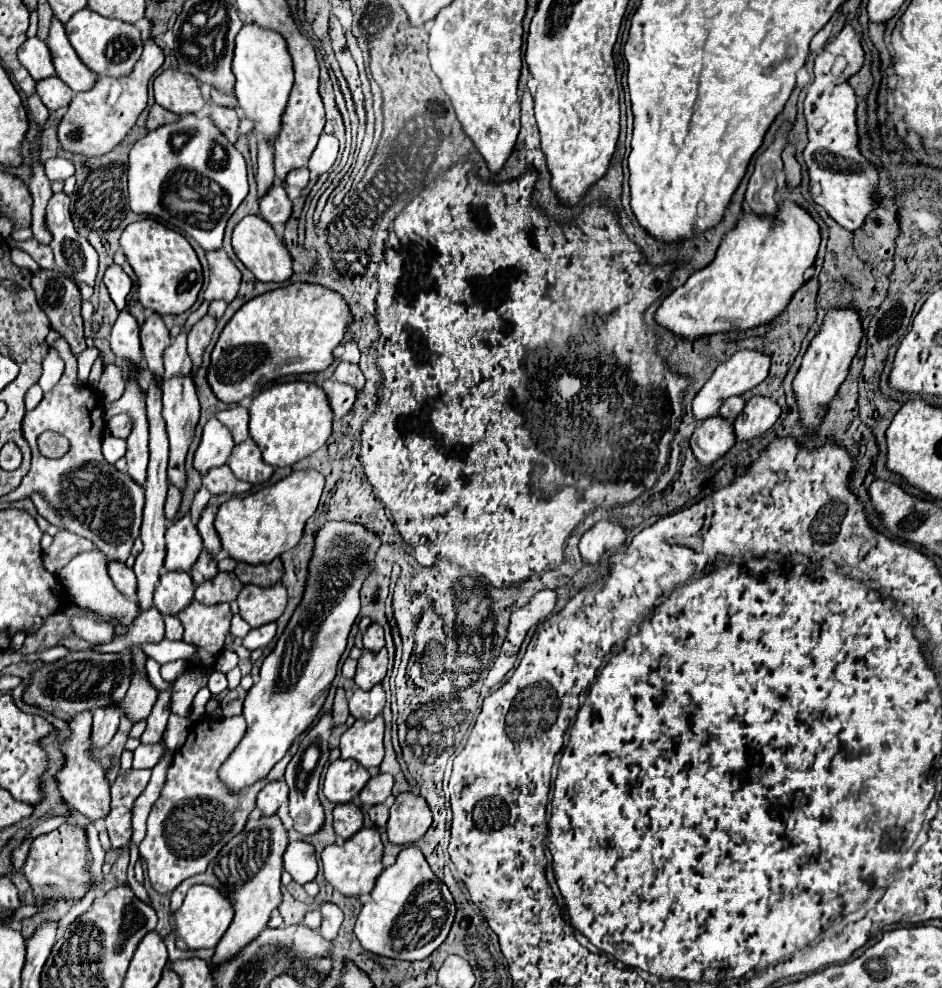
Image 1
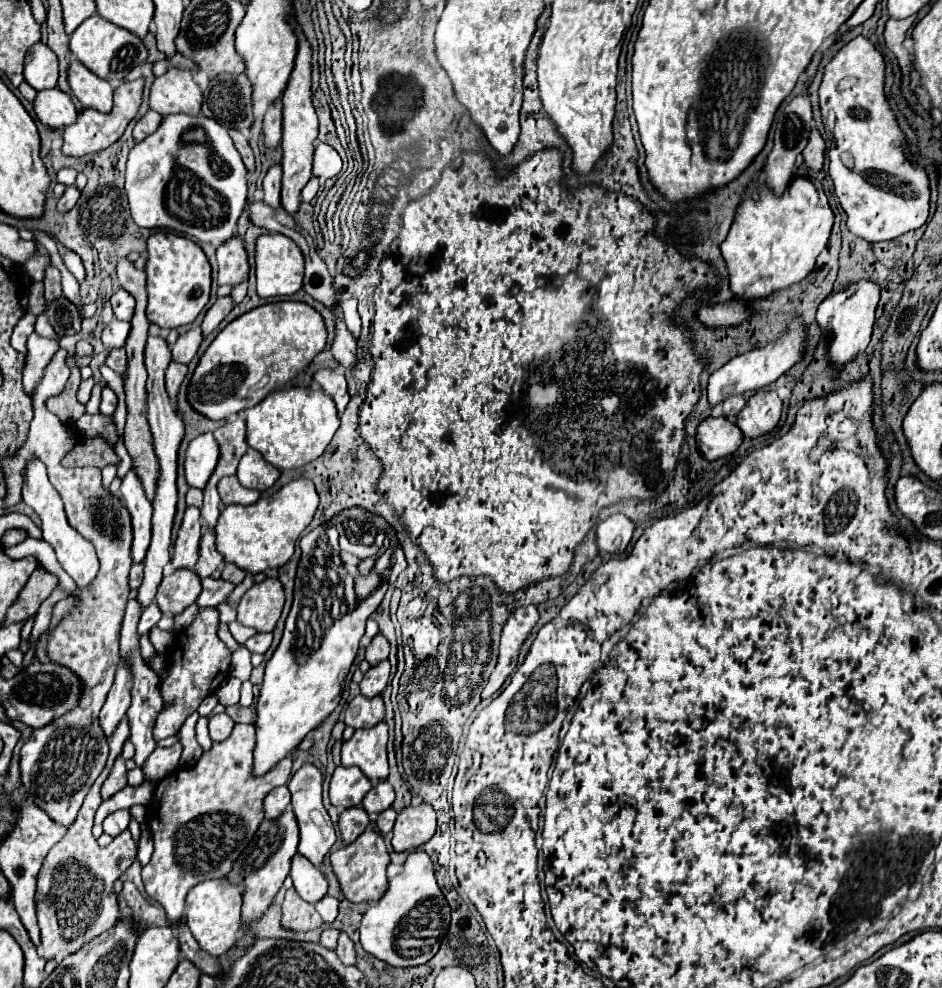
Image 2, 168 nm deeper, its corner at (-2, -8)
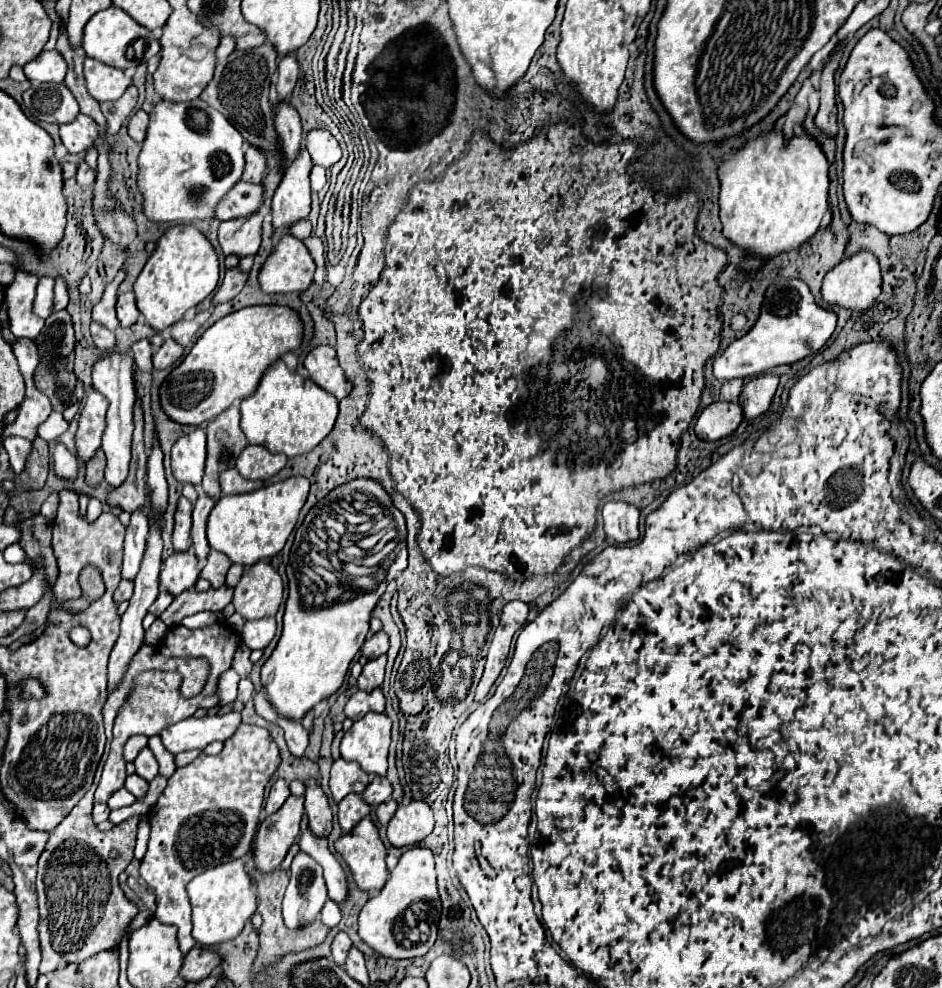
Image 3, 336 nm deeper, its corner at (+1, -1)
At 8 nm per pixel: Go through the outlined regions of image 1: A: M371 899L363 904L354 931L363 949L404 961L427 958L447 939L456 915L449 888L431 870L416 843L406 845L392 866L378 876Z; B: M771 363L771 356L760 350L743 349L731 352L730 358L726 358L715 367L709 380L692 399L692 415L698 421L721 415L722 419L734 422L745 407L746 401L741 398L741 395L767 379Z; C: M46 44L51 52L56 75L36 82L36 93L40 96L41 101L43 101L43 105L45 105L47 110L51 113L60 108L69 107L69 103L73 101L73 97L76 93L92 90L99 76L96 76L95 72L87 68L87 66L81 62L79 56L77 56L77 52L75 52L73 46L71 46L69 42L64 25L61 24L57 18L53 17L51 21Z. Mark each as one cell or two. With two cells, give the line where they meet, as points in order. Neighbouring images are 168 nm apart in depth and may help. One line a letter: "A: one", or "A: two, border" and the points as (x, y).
A: one
B: two, border (740, 395), (728, 397), (719, 406), (718, 414)
C: two, border (55, 75), (65, 83), (75, 93)

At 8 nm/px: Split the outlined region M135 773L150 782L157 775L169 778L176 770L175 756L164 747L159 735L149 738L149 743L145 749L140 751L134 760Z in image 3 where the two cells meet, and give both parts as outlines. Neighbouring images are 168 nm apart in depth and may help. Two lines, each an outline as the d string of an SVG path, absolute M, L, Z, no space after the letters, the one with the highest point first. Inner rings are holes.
M159 735L152 736L149 738L147 745L151 749L152 754L159 766L159 774L163 777L169 778L174 774L176 770L175 756L164 747L161 737Z
M148 746L140 751L133 763L135 765L135 773L147 782L153 781L159 775L158 763Z

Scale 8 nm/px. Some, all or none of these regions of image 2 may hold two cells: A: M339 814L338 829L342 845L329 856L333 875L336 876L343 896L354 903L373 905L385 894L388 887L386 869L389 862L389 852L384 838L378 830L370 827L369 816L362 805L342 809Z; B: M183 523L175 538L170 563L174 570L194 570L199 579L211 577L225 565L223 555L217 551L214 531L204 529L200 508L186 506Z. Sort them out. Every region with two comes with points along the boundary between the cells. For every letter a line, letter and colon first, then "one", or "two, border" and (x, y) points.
A: two, border (369, 827), (353, 841), (342, 845)
B: two, border (204, 529), (201, 532), (198, 555), (193, 565), (194, 569)

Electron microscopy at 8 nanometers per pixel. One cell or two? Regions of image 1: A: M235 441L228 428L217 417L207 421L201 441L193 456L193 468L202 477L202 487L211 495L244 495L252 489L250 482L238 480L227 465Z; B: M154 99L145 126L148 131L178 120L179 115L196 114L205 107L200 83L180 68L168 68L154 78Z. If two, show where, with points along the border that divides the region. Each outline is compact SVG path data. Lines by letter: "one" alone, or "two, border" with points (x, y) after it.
A: two, border (226, 463), (216, 465), (202, 477)
B: two, border (155, 103), (167, 109), (178, 115)

